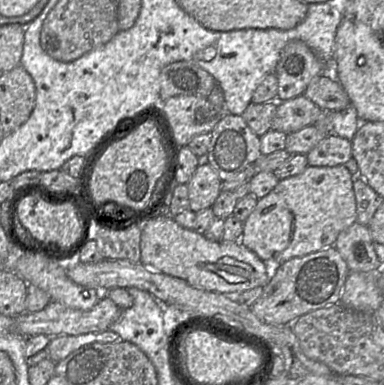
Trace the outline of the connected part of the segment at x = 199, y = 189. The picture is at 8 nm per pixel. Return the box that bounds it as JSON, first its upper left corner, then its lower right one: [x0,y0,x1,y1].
[187,163,222,213]

